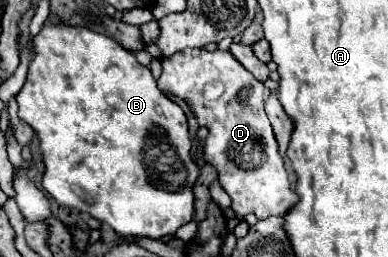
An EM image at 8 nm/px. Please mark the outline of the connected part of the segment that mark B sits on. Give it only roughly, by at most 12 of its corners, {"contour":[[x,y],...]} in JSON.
{"contour":[[51,24],[17,94],[43,188],[123,236],[193,220],[187,114]]}

